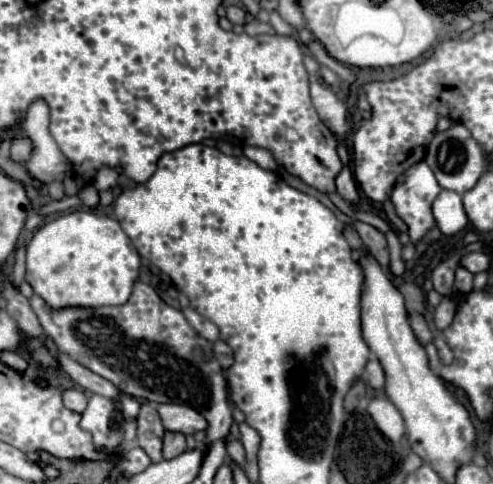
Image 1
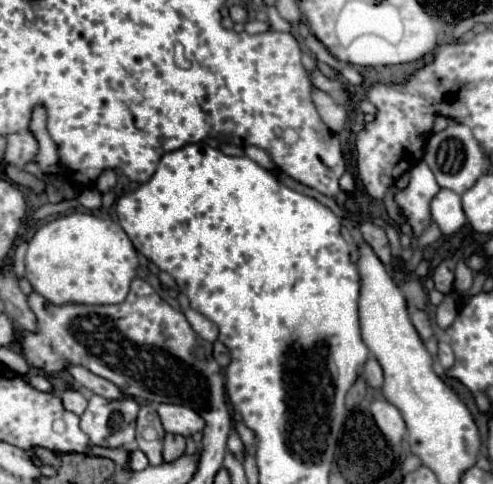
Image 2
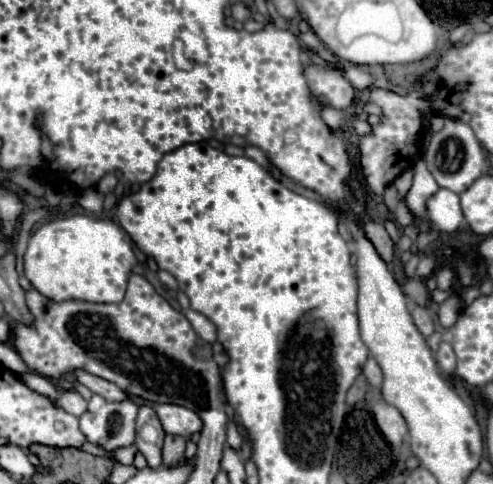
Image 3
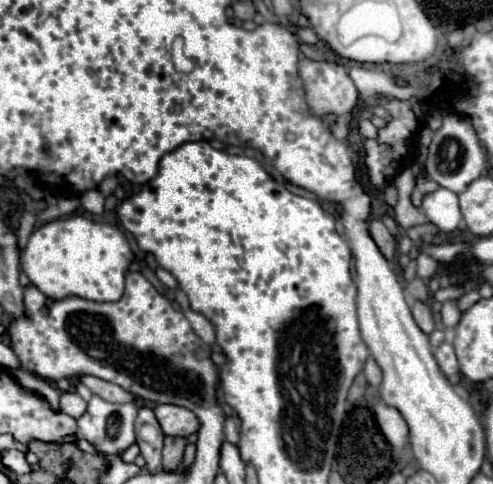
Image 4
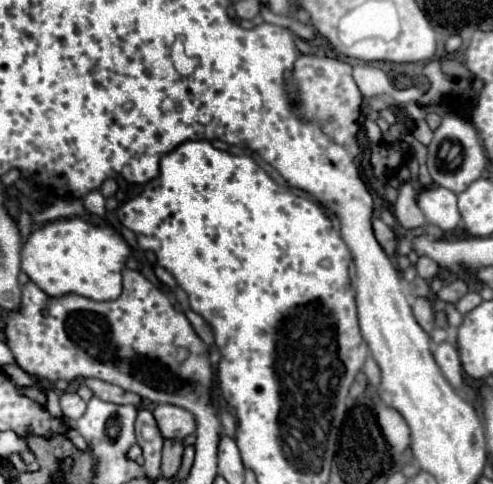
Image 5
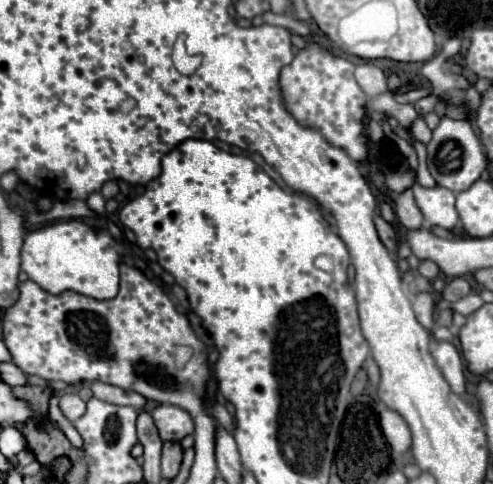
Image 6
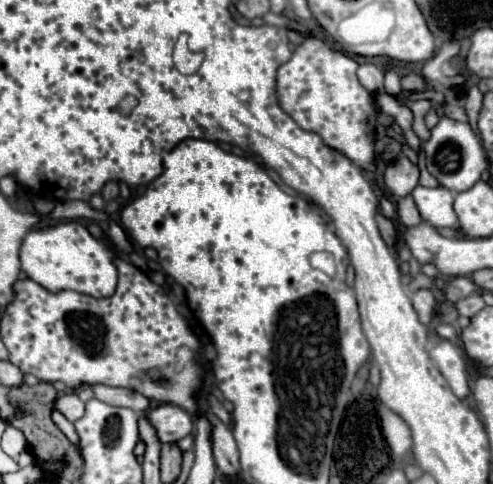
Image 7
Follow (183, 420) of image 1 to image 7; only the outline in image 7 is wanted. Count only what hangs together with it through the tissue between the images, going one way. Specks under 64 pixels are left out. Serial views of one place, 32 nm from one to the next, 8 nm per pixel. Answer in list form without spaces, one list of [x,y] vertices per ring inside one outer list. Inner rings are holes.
[[[162,404],[150,412],[146,412],[148,422],[154,426],[158,440],[164,442],[178,442],[180,438],[192,432],[192,420],[186,410],[174,404]]]

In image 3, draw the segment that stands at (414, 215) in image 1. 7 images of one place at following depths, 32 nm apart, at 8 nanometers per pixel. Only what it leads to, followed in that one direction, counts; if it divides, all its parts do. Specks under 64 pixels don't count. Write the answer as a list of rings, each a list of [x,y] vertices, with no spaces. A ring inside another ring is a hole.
[[[418,160],[414,166],[414,184],[406,196],[410,210],[418,216],[424,216],[424,200],[428,200],[428,196],[432,196],[432,192],[436,192],[438,188],[440,186],[436,184],[436,180],[432,180],[432,174],[428,172],[424,160]]]

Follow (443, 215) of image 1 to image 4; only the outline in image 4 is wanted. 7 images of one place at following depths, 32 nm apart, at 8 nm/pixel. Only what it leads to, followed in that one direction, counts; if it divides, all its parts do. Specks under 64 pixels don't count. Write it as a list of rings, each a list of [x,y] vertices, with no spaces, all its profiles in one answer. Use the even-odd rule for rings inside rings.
[[[438,188],[422,198],[420,204],[422,212],[426,214],[428,222],[436,224],[442,232],[452,232],[458,228],[462,220],[462,212],[458,206],[458,196],[448,192],[446,188]]]

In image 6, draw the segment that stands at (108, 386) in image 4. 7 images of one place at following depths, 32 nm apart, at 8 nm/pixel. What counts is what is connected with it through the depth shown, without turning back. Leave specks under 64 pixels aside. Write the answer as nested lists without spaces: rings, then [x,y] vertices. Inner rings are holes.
[[[90,382],[90,388],[94,392],[94,396],[102,402],[108,402],[108,404],[116,404],[116,406],[132,406],[134,410],[144,410],[146,406],[146,398],[138,392],[130,392],[130,390],[124,390],[124,388],[118,388],[118,386],[110,386],[110,384],[104,384],[104,382]]]

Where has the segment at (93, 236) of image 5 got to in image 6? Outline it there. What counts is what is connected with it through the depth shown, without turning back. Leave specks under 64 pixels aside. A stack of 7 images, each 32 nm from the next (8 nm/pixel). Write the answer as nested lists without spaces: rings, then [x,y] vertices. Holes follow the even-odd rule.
[[[64,220],[28,232],[22,246],[22,270],[50,294],[74,290],[96,300],[106,300],[118,292],[120,258],[124,252],[106,230],[96,232],[80,220]]]

